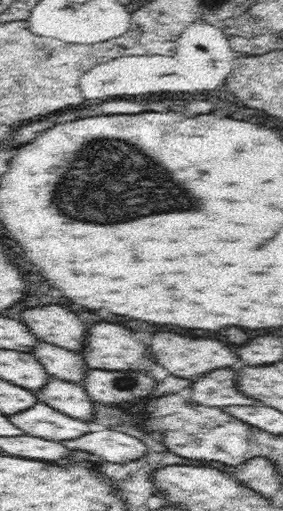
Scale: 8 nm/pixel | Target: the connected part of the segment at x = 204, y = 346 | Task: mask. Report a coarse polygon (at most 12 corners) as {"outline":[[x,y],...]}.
{"outline":[[154,333],[156,363],[186,379],[230,367],[220,341]]}

